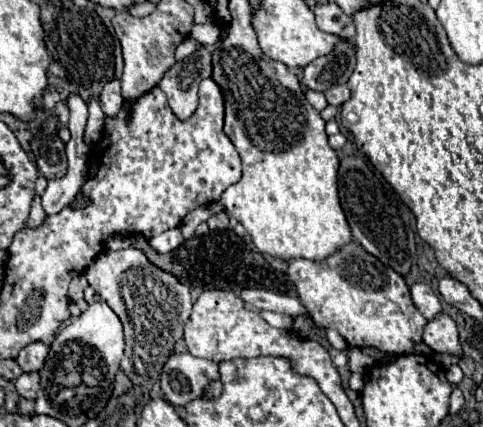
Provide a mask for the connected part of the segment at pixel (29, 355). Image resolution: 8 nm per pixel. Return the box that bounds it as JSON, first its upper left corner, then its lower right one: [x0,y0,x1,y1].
[16,342,50,372]

